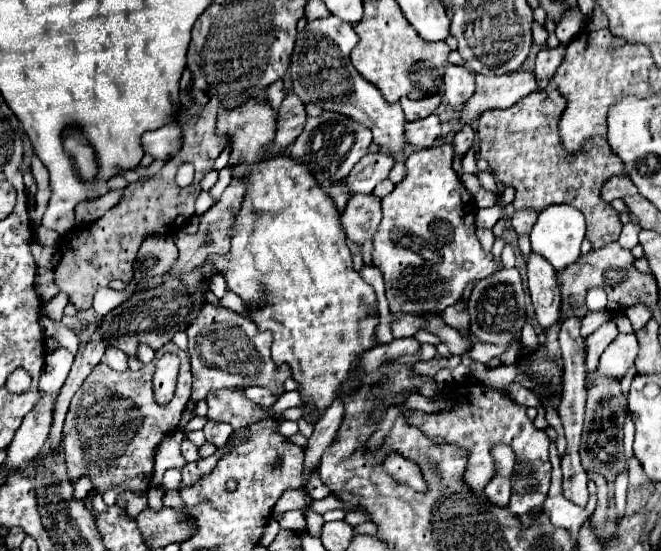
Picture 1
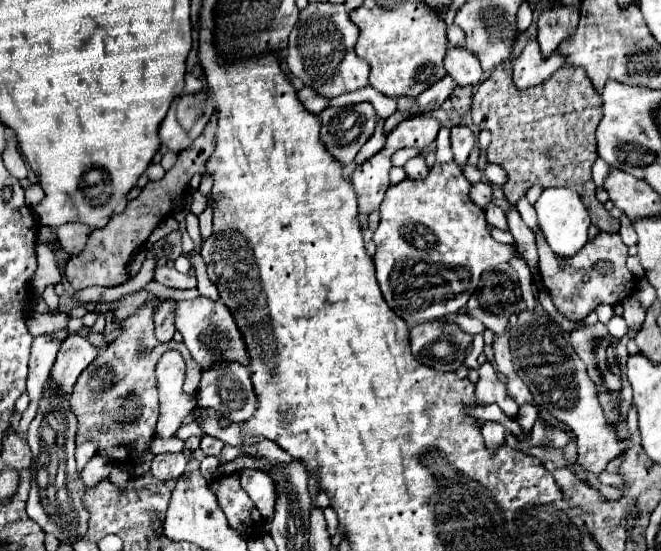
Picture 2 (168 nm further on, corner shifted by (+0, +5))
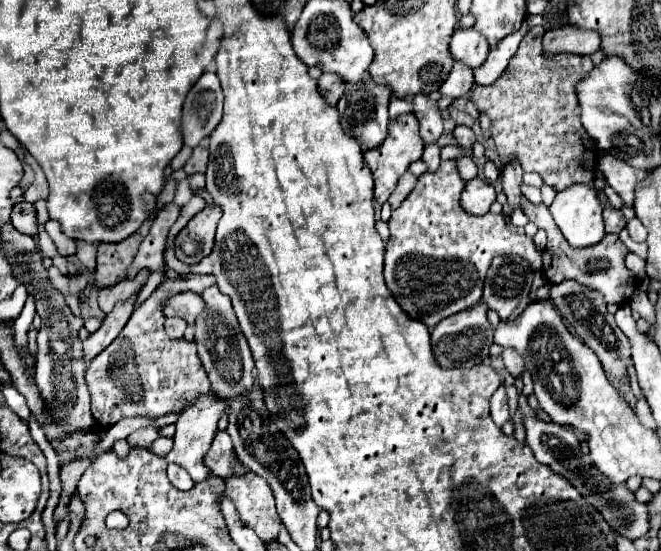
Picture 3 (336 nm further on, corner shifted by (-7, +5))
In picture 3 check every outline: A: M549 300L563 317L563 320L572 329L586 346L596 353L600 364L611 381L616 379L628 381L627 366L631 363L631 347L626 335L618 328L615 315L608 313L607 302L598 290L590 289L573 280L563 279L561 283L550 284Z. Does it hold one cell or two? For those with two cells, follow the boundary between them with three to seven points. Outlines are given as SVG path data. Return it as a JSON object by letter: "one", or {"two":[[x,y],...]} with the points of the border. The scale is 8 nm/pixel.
{"A":"one"}

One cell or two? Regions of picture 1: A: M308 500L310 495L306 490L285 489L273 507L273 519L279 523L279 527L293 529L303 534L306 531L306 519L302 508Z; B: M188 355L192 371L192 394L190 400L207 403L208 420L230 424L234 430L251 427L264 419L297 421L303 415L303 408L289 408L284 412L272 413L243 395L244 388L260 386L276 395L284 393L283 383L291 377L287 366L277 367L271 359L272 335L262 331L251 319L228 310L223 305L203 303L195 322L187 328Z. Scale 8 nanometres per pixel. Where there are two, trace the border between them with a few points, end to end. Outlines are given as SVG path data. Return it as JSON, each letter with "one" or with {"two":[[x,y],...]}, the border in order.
{"A":{"two":[[301,509],[289,509],[273,516]]},"B":{"two":[[241,388],[232,386],[212,389],[205,398]]}}

